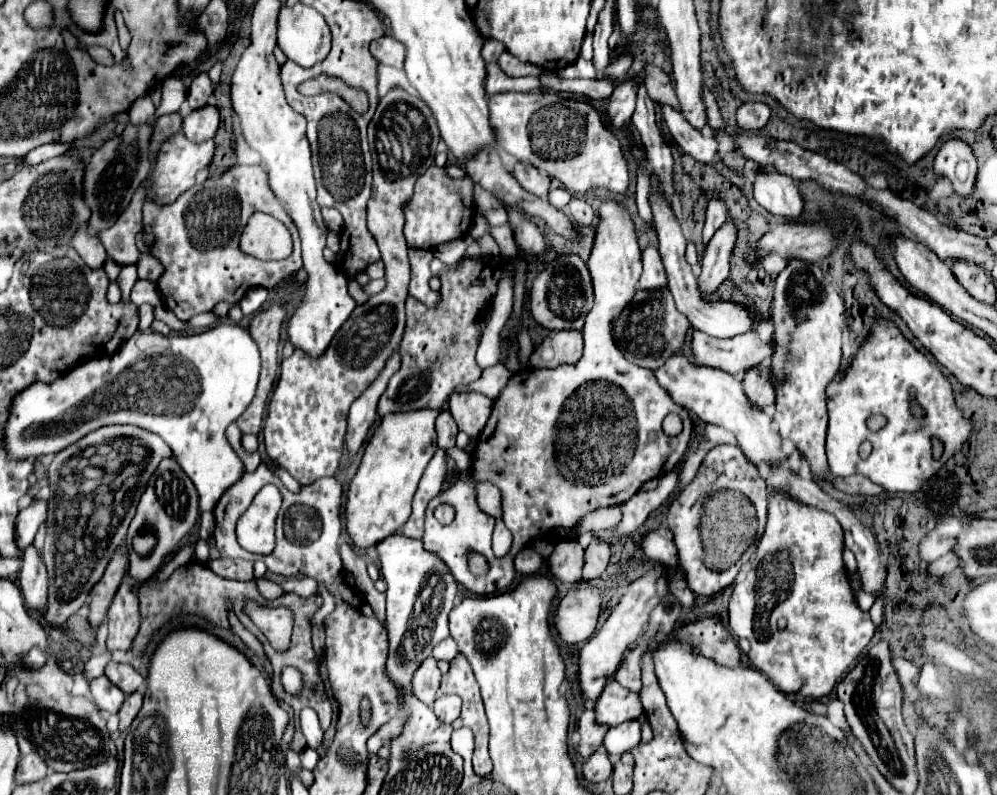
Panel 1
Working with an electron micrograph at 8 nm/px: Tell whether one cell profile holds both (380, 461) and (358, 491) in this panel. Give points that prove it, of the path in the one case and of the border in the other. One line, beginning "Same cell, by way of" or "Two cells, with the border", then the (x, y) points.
Same cell, by way of (375, 473)

